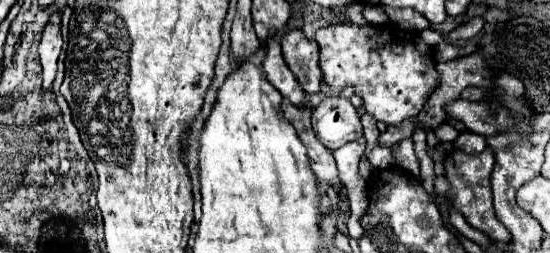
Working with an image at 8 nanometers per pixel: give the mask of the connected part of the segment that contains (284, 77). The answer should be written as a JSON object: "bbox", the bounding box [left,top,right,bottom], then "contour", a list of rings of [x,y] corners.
{"bbox":[262,36,308,106],"contour":[[[272,36],[266,44],[266,58],[262,62],[262,70],[266,74],[266,80],[288,100],[292,100],[292,104],[296,106],[308,106],[308,96],[304,94],[304,90],[296,84],[296,78],[292,76],[290,68],[286,66],[284,58],[282,58],[282,50],[280,50],[280,42]]]}

